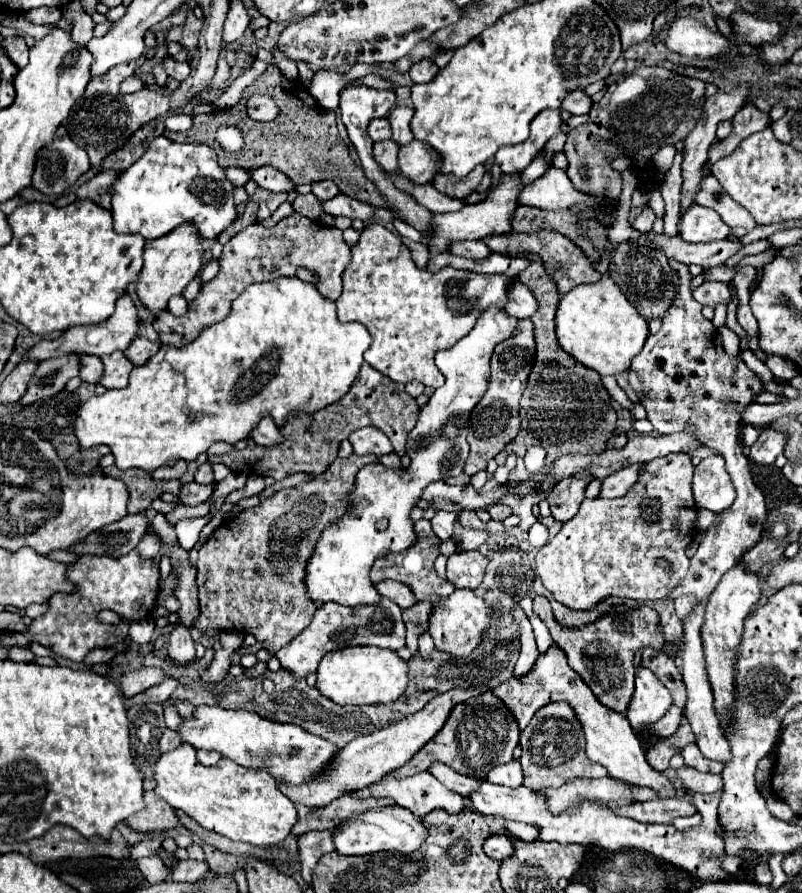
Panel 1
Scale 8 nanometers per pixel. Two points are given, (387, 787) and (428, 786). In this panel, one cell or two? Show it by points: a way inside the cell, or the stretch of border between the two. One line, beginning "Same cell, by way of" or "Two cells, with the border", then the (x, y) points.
Same cell, by way of (404, 786)

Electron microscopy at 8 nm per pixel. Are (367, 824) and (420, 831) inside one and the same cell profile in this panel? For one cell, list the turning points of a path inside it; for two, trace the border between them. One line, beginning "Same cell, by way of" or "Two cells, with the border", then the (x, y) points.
Same cell, by way of (382, 834), (397, 839)

